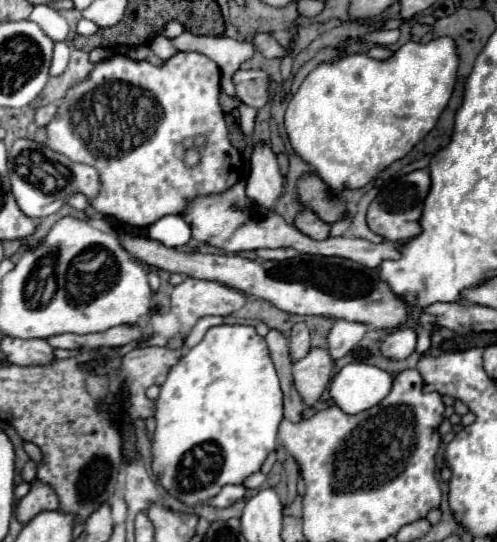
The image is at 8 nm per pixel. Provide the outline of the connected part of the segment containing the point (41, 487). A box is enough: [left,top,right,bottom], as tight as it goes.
[17,479,59,523]

